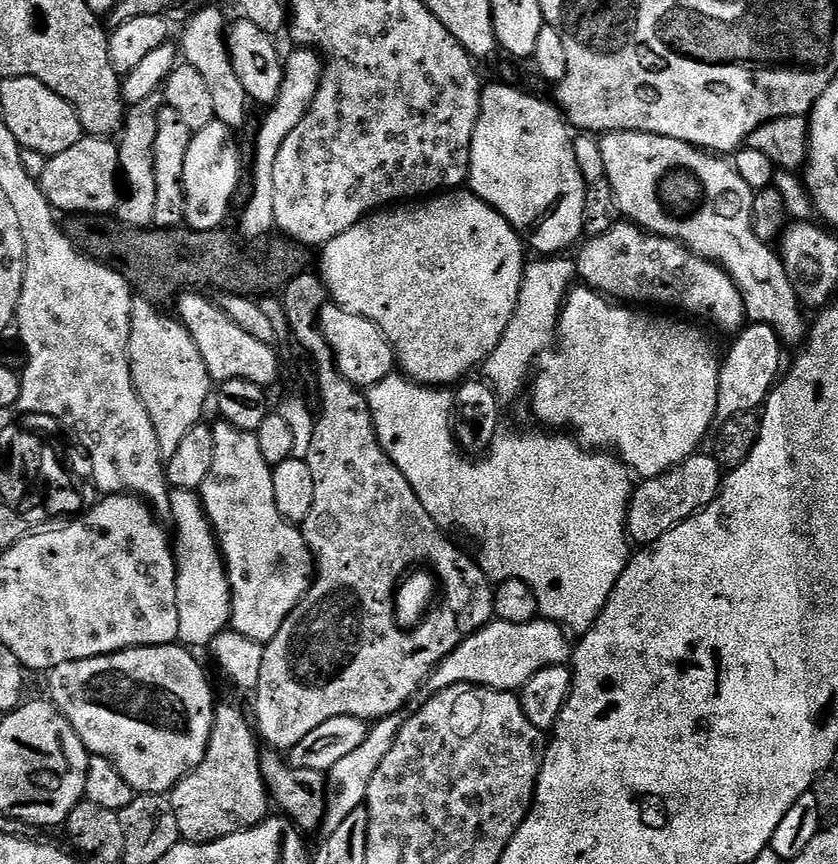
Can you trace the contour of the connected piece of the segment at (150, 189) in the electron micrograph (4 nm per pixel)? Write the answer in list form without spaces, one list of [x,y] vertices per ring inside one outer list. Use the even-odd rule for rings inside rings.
[[[153,94],[150,98],[142,98],[142,102],[133,104],[127,109],[124,126],[118,133],[122,180],[123,183],[124,180],[128,183],[132,193],[125,200],[123,197],[117,203],[114,216],[121,225],[129,229],[147,229],[154,218],[154,174],[156,173],[154,142],[158,138],[158,114],[163,107],[165,107],[163,95]]]

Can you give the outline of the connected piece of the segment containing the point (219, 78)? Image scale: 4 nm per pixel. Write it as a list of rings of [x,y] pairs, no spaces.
[[[205,6],[199,12],[195,12],[183,25],[183,28],[183,59],[190,66],[194,66],[194,70],[198,70],[198,74],[202,74],[202,82],[206,82],[206,87],[210,90],[210,98],[214,102],[216,118],[227,128],[239,130],[248,116],[247,108],[250,107],[250,101],[246,90],[242,90],[242,82],[238,82],[238,74],[234,74],[234,66],[228,53],[223,14],[216,8]]]

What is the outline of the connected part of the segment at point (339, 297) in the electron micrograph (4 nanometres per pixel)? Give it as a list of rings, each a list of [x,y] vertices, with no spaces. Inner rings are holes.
[[[452,190],[447,194],[433,195],[423,202],[412,202],[407,206],[397,207],[395,210],[380,210],[375,214],[369,214],[354,226],[350,226],[350,230],[338,234],[338,238],[323,245],[321,252],[324,253],[320,256],[318,275],[328,290],[331,303],[336,303],[337,309],[349,312],[351,316],[361,316],[377,324],[396,352],[399,371],[408,379],[429,386],[459,385],[465,378],[471,377],[475,373],[472,371],[475,368],[477,371],[487,360],[488,355],[496,349],[498,342],[510,326],[512,315],[516,313],[526,263],[526,257],[524,257],[526,245],[520,235],[510,227],[506,218],[502,218],[502,214],[498,214],[486,201],[478,199],[468,190]]]

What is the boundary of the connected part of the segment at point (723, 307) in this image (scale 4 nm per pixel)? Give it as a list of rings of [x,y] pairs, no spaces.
[[[618,222],[606,234],[585,239],[583,244],[584,249],[574,256],[577,277],[600,295],[625,306],[657,304],[660,308],[677,308],[680,312],[689,312],[690,315],[701,316],[704,320],[712,319],[722,331],[732,332],[731,334],[739,333],[740,329],[745,327],[744,296],[736,283],[719,264],[695,256],[686,245],[679,244],[677,240],[645,232],[631,222]]]

